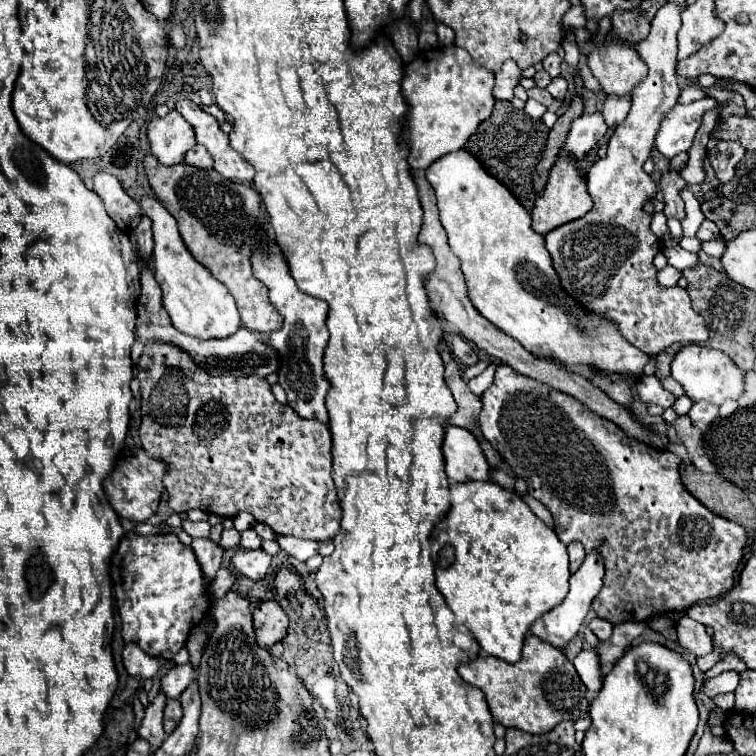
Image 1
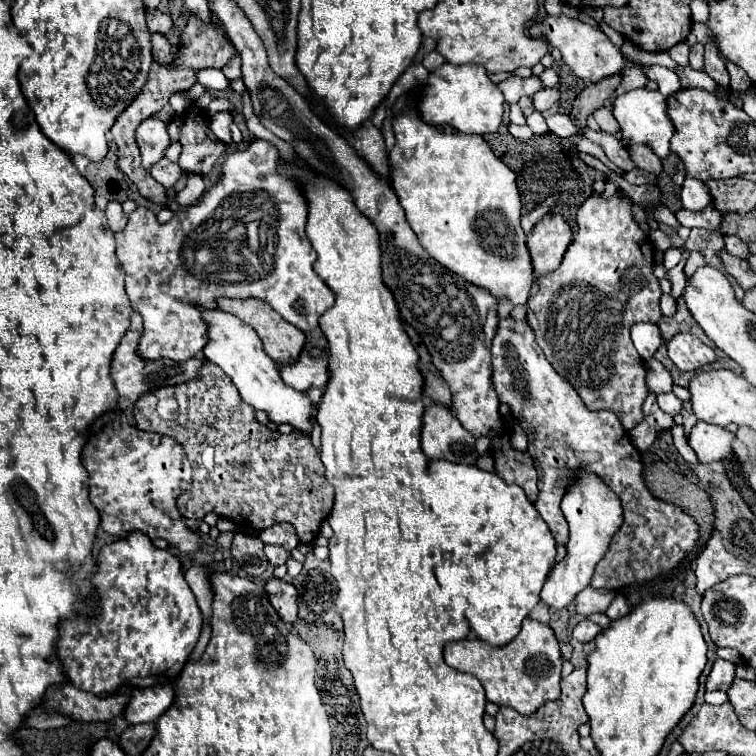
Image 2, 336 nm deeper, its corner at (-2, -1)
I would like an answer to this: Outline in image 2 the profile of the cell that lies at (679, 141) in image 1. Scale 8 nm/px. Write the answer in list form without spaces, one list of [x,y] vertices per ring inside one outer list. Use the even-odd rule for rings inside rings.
[[[645,87],[617,95],[611,103],[611,111],[621,127],[621,143],[623,145],[643,143],[643,145],[649,145],[657,157],[667,157],[671,135],[675,133],[675,129],[671,127],[671,119],[667,119],[665,107],[667,107],[665,97],[659,91],[647,91]]]

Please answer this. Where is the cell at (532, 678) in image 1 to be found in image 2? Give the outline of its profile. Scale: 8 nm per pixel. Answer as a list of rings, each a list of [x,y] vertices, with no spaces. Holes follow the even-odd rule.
[[[529,617],[523,621],[519,635],[503,647],[493,647],[477,637],[449,641],[445,645],[445,661],[455,671],[475,675],[485,687],[487,699],[491,703],[513,707],[521,715],[535,713],[537,707],[543,705],[545,701],[555,701],[561,691],[559,643],[549,625],[543,625]]]

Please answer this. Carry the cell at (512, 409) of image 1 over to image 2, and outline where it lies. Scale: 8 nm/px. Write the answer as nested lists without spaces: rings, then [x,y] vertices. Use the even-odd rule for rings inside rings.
[[[513,317],[501,319],[497,333],[493,337],[491,353],[493,353],[493,383],[495,383],[495,389],[497,389],[501,403],[507,403],[511,407],[511,413],[517,419],[525,421],[529,429],[537,431],[535,439],[537,439],[537,445],[541,447],[541,455],[539,455],[541,465],[537,465],[537,467],[545,475],[541,475],[541,481],[539,481],[539,499],[535,501],[535,509],[549,525],[555,541],[565,545],[567,535],[569,535],[567,521],[563,519],[563,513],[559,507],[559,503],[565,495],[565,489],[573,479],[571,469],[567,467],[567,459],[565,459],[567,447],[581,453],[581,463],[579,463],[581,469],[587,469],[587,471],[593,471],[595,475],[599,475],[613,489],[613,493],[621,499],[623,525],[619,527],[619,547],[613,549],[615,553],[613,551],[609,553],[609,583],[591,583],[591,587],[595,587],[595,589],[619,589],[619,587],[625,587],[629,583],[649,581],[649,579],[669,571],[669,567],[675,567],[685,557],[689,557],[691,553],[697,551],[697,537],[699,537],[697,523],[685,511],[681,511],[679,507],[675,507],[671,503],[663,503],[663,501],[655,499],[647,491],[647,487],[643,487],[641,455],[633,447],[633,443],[631,443],[627,431],[623,429],[623,425],[619,423],[619,419],[611,411],[589,411],[583,405],[583,401],[579,399],[579,395],[571,387],[571,383],[567,383],[559,373],[555,373],[551,363],[545,359],[541,347],[535,343],[535,335],[533,335],[533,329],[527,323],[527,319],[521,319],[521,321],[515,321]]]

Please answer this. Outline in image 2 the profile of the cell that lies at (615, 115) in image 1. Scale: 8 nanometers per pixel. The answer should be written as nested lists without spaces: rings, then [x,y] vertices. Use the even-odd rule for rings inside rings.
[[[629,65],[623,69],[623,81],[619,83],[617,87],[617,95],[619,93],[627,93],[627,91],[633,91],[633,89],[639,89],[639,87],[645,87],[647,85],[647,75],[643,71],[641,65]]]

